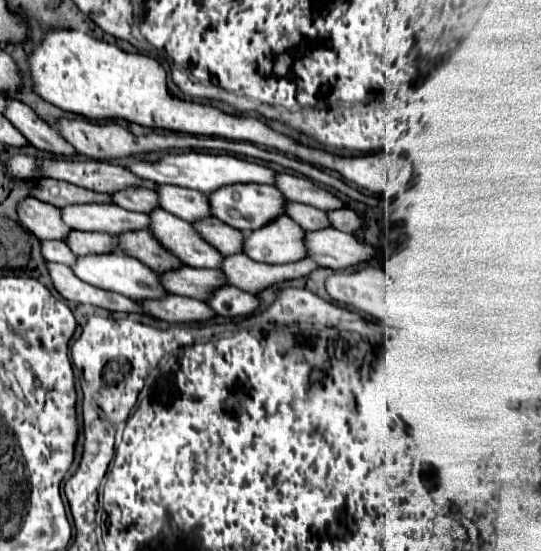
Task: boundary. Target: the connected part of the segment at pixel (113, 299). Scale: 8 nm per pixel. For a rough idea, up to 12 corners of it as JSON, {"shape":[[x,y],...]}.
{"shape":[[46,263],[68,301],[142,313],[132,299],[80,281],[68,265]]}

